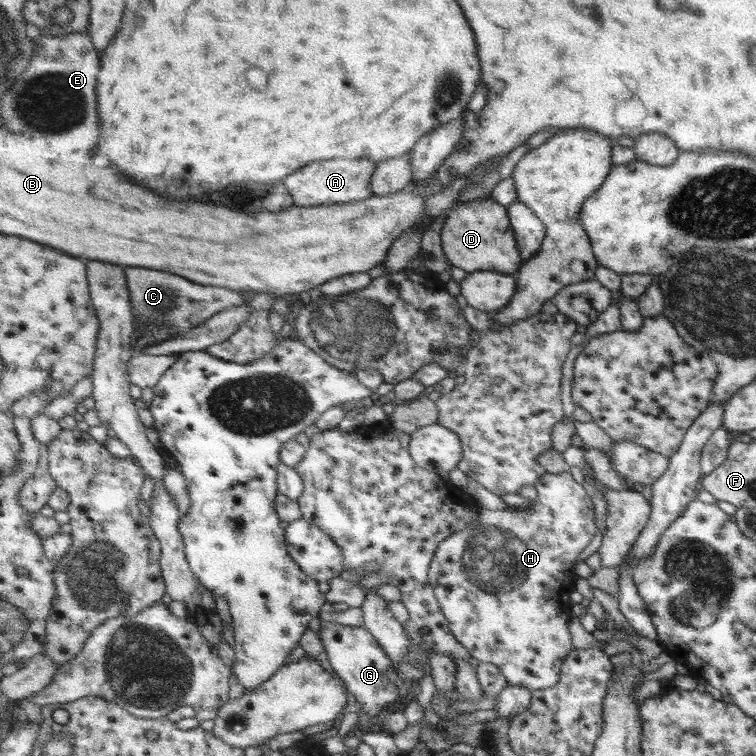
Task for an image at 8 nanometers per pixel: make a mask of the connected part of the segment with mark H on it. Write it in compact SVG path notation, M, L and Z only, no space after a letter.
M567 466L567 472L564 472L563 474L553 474L553 473L547 473L546 476L542 477L541 481L538 481L537 484L535 484L536 490L538 492L537 498L535 502L533 502L530 511L527 513L522 512L521 510L514 509L513 512L508 512L507 510L499 511L499 510L481 510L482 514L480 515L480 520L475 524L470 526L469 529L467 529L465 532L456 533L453 534L451 537L447 538L446 541L440 544L439 549L436 551L436 554L434 555L434 560L432 561L432 564L430 565L430 583L432 586L434 586L434 592L440 602L440 605L442 606L442 611L446 614L447 620L450 622L451 631L453 631L454 636L461 642L470 652L473 656L473 662L491 662L497 664L497 666L501 669L501 672L505 675L505 678L507 678L507 682L509 682L509 685L511 686L521 686L521 688L527 688L529 692L534 691L543 691L543 690L551 690L552 687L558 684L563 663L565 663L565 659L567 659L567 656L574 650L573 648L573 642L571 642L571 632L569 632L569 620L571 620L571 607L572 603L569 601L569 598L571 598L571 592L575 592L575 582L573 582L573 575L576 575L576 566L577 566L577 558L579 558L579 554L591 544L591 540L593 540L593 536L595 536L595 533L598 531L598 525L596 524L596 513L594 510L594 502L590 495L587 492L587 489L575 478L573 478L573 474L569 471L569 468Z

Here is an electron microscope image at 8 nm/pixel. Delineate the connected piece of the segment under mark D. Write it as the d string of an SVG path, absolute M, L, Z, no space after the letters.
M493 198L467 201L457 205L456 208L453 207L445 219L441 236L443 236L443 250L449 262L467 273L488 270L516 276L525 262L519 252L507 206L503 206Z

